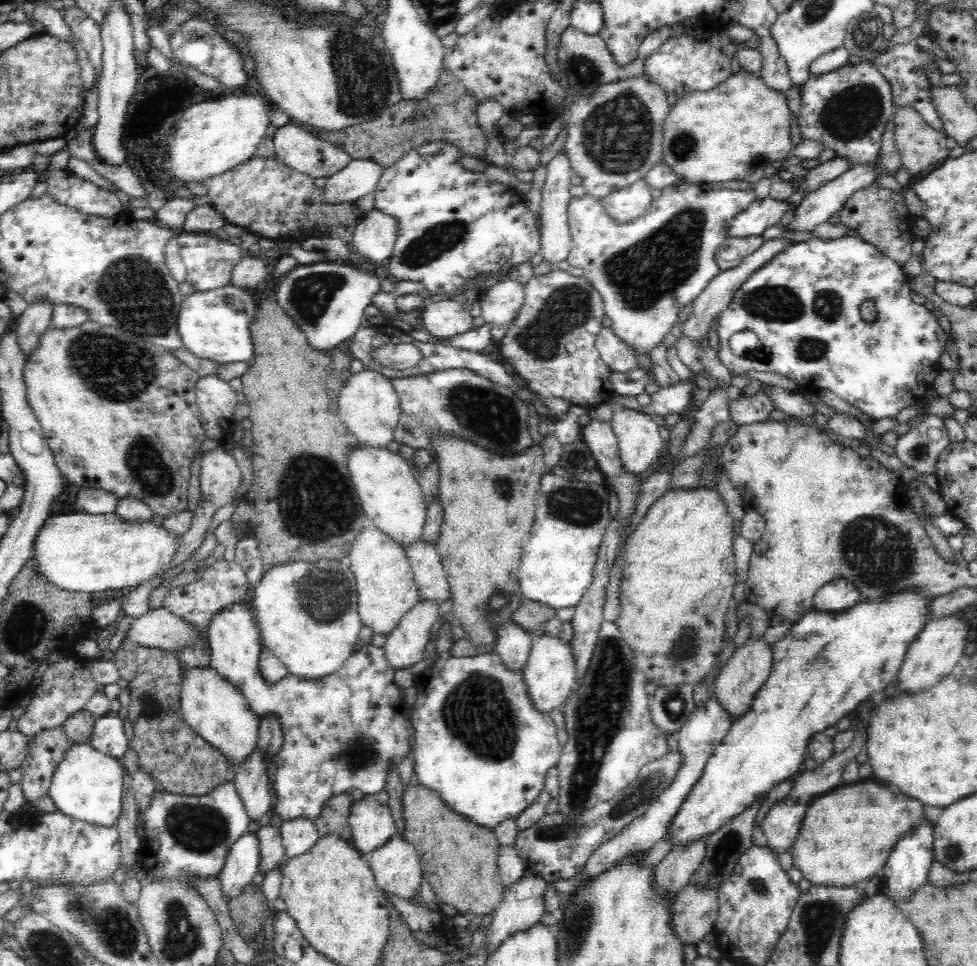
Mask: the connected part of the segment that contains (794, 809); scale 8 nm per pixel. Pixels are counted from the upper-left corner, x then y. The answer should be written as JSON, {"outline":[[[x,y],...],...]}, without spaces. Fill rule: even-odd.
{"outline":[[[783,798],[770,808],[761,824],[768,847],[775,853],[789,852],[799,835],[807,802]]]}

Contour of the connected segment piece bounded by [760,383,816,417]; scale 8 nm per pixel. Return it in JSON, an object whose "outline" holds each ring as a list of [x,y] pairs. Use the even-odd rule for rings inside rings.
{"outline":[[[762,384],[761,392],[766,393],[775,408],[795,417],[812,417],[816,411],[807,399],[807,393],[793,392],[782,387]]]}

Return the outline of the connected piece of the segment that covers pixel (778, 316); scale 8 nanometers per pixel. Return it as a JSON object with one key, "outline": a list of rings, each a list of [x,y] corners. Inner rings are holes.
{"outline":[[[813,234],[812,238],[802,242],[792,242],[785,249],[776,253],[766,264],[761,265],[756,272],[753,272],[745,281],[744,284],[734,293],[731,298],[730,304],[724,310],[719,312],[718,316],[718,336],[720,337],[720,349],[718,351],[718,359],[732,372],[733,375],[746,376],[748,370],[757,370],[758,372],[774,372],[780,376],[786,376],[790,380],[794,380],[801,386],[806,386],[809,390],[817,391],[819,389],[830,390],[843,398],[853,406],[867,414],[875,422],[882,420],[882,418],[894,418],[904,408],[918,404],[923,400],[927,392],[933,388],[934,380],[942,370],[940,366],[940,355],[946,350],[946,342],[948,336],[946,332],[940,327],[937,317],[932,314],[922,303],[916,303],[912,300],[911,288],[909,279],[904,275],[902,266],[898,261],[886,256],[876,245],[868,243],[860,238],[854,236],[837,237],[836,240],[831,238],[821,238]],[[864,300],[872,300],[876,306],[877,316],[872,322],[865,321],[860,317],[859,306]],[[743,330],[750,330],[757,335],[761,343],[759,354],[751,359],[742,359],[739,356],[732,354],[729,342],[730,338],[736,332],[744,332]]]}

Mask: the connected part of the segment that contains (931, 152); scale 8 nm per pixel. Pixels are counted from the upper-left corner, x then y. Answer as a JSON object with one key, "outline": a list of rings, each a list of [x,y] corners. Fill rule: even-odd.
{"outline":[[[913,105],[896,106],[893,118],[893,136],[896,148],[901,156],[903,168],[906,168],[910,175],[926,174],[932,170],[932,166],[939,164],[945,158],[949,158],[949,149],[946,147],[946,140],[930,125],[924,121],[922,114]]]}

